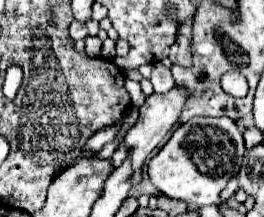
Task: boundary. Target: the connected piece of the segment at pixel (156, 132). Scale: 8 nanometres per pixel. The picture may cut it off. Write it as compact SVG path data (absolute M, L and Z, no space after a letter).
M172 88L166 94L152 94L146 98L146 102L140 106L140 116L138 122L126 132L124 142L128 146L128 150L132 150L132 168L134 168L134 182L140 182L140 168L146 160L146 156L162 142L162 138L168 134L168 130L178 122L180 112L186 104L186 98L190 98L190 92L184 88Z

